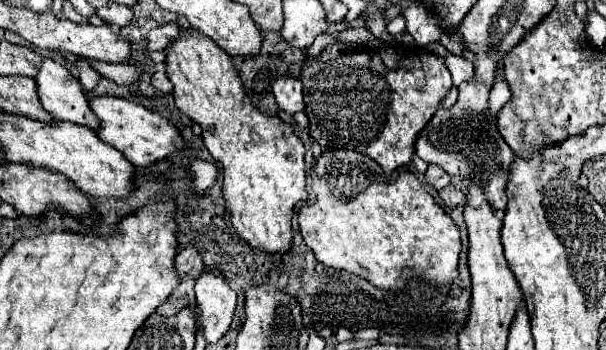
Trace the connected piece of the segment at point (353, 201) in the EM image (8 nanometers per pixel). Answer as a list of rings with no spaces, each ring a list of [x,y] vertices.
[[[330,149],[314,161],[312,191],[316,193],[316,203],[302,207],[298,213],[300,233],[308,249],[326,267],[360,275],[374,287],[396,293],[406,291],[408,281],[416,275],[420,281],[436,289],[458,277],[458,259],[462,249],[460,231],[446,211],[436,205],[434,197],[422,189],[420,179],[410,171],[406,171],[396,183],[388,183],[384,171],[380,171],[380,165],[372,163],[366,155]]]

